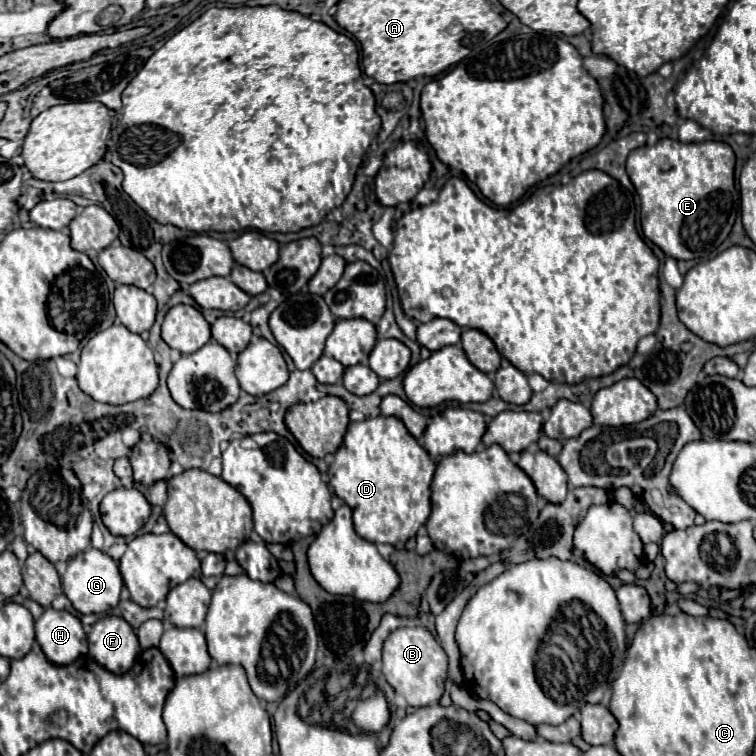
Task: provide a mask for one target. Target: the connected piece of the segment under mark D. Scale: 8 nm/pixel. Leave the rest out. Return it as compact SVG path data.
M376 416L366 418L362 422L350 422L348 432L344 436L342 446L336 450L334 460L328 468L330 484L338 498L342 498L354 512L354 530L368 542L378 544L398 544L406 542L416 536L418 528L428 520L430 516L430 484L434 476L434 462L430 460L428 452L418 444L416 438L412 438L398 418L388 416Z

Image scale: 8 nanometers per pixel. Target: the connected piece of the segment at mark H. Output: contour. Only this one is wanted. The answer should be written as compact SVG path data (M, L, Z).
M46 608L36 620L36 642L50 662L66 666L88 652L88 640L82 624L70 612Z

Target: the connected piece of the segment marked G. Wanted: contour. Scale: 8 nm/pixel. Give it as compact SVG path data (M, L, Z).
M96 548L84 550L84 554L78 554L76 558L68 560L68 568L62 576L62 588L68 600L72 602L74 610L80 614L102 614L108 612L112 606L120 602L120 590L122 590L122 576L118 570L118 564L106 556L104 552Z

